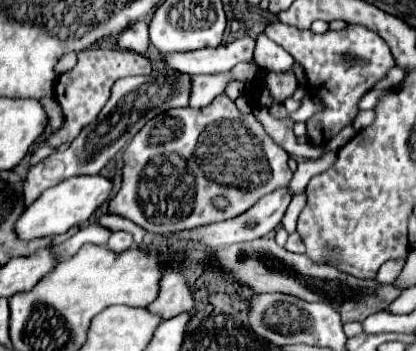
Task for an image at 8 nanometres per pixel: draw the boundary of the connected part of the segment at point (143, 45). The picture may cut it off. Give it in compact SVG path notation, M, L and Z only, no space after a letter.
M135 22L125 32L121 32L119 38L117 38L117 48L121 48L121 50L133 50L133 52L143 54L149 48L147 24L145 22Z

